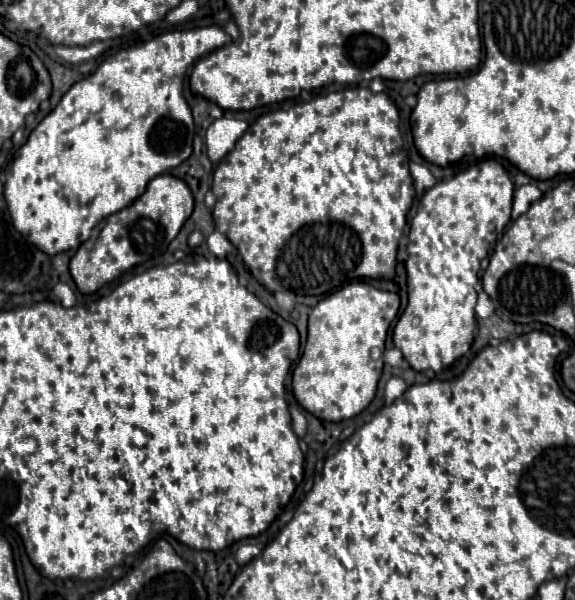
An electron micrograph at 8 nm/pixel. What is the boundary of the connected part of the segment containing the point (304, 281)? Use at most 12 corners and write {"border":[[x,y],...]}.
{"border":[[350,87],[260,117],[214,221],[268,291],[394,279],[400,115]]}

